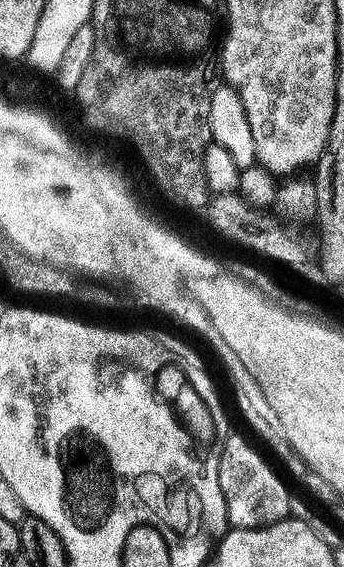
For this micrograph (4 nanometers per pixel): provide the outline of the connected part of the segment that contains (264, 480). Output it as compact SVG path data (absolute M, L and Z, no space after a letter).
M237 433L230 434L220 448L219 485L227 501L230 528L238 531L257 531L290 518L293 495L289 487L277 476L277 471Z

